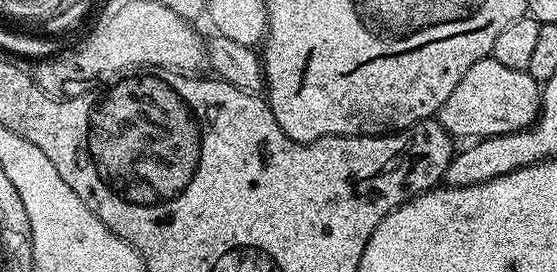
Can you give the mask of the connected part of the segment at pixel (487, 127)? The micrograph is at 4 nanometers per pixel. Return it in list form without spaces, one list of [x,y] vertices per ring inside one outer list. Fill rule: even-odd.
[[[489,55],[474,63],[474,67],[462,75],[450,99],[442,103],[438,120],[453,139],[483,139],[500,137],[503,133],[517,133],[528,128],[539,117],[541,88],[541,82],[535,81],[525,70],[505,67]]]

